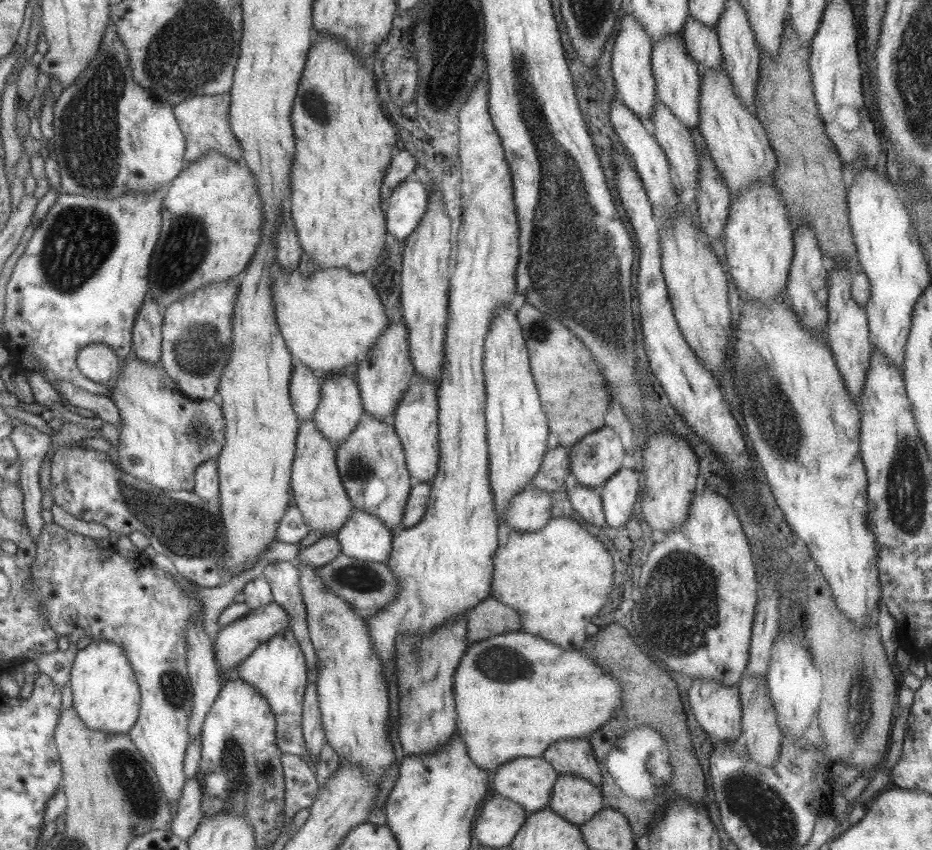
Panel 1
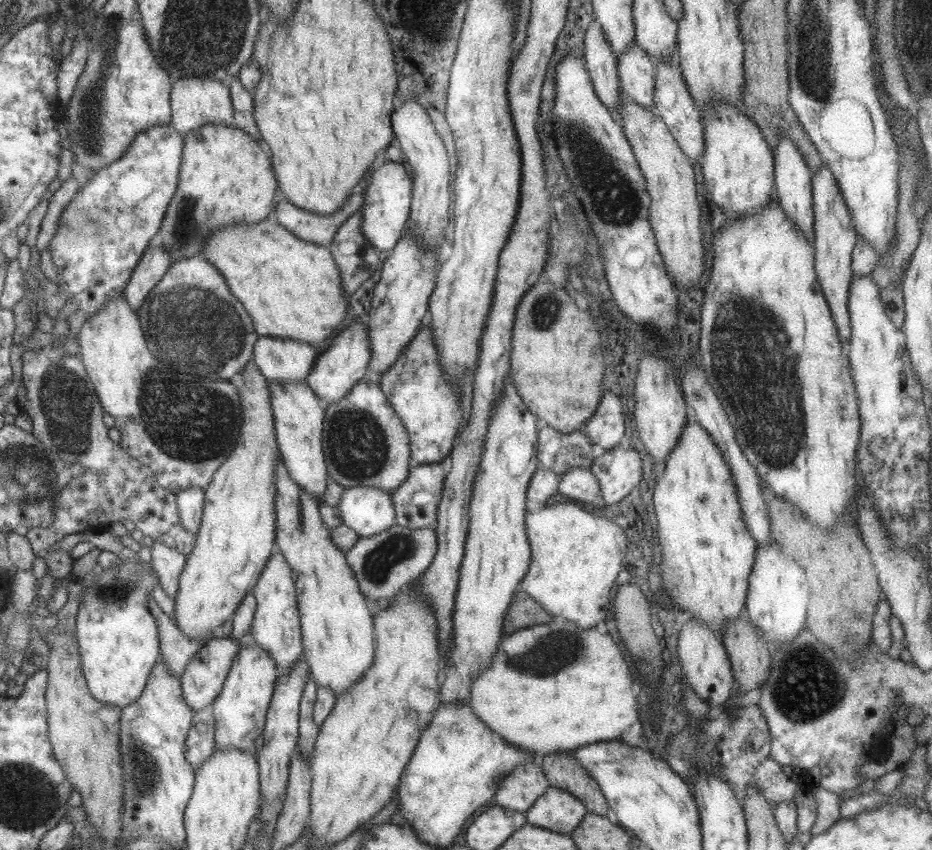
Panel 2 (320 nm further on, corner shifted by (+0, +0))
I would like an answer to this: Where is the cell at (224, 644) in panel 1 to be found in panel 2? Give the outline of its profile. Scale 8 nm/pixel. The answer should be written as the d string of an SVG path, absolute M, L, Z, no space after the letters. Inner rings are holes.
M217 634L207 639L206 643L202 644L195 654L192 654L185 670L179 676L180 693L186 702L186 706L193 711L212 706L213 701L222 689L222 684L229 672L231 661L235 658L239 645L239 640L231 638L230 635Z

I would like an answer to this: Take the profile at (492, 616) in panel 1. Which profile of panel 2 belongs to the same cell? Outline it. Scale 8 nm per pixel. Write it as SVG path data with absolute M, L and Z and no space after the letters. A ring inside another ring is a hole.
M518 589L505 613L502 632L508 635L522 628L545 624L551 622L552 617L531 596Z

